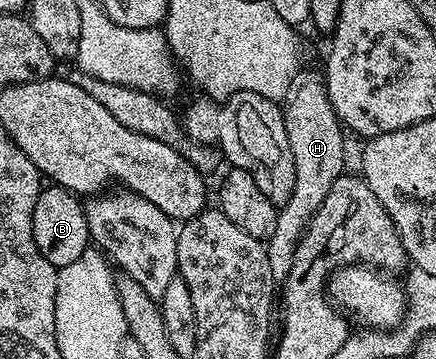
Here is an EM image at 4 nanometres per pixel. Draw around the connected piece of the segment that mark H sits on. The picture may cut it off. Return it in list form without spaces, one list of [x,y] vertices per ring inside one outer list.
[[[301,71],[296,74],[288,96],[283,98],[282,112],[287,145],[290,147],[292,192],[288,194],[287,203],[277,210],[274,231],[266,239],[271,277],[278,283],[282,283],[289,274],[294,251],[309,219],[317,213],[326,195],[330,195],[330,187],[334,187],[336,180],[345,172],[344,137],[346,138],[345,130],[336,118],[336,112],[328,98],[324,78],[319,72]]]

